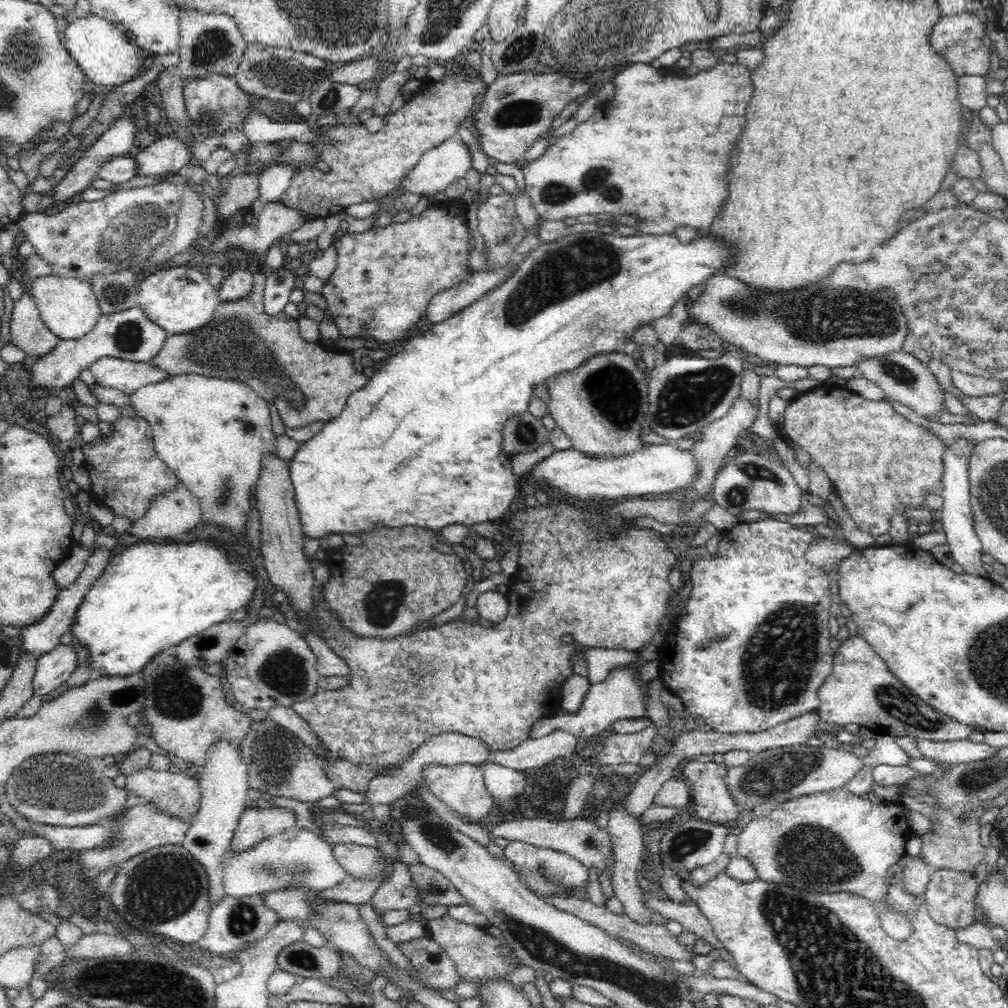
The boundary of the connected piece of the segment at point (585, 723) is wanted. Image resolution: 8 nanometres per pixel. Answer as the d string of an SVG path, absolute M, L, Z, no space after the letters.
M627 668L612 670L606 680L593 684L588 689L576 712L568 712L561 708L554 716L535 722L529 737L541 738L556 730L568 732L576 738L608 736L616 720L646 716L645 692L636 683L634 677L633 672Z

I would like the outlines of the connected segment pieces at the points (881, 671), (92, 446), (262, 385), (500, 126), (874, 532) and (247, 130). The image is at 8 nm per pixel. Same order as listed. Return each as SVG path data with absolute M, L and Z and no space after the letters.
M860 635L842 641L833 654L833 670L824 684L819 686L819 720L840 724L859 724L876 735L892 737L911 736L920 741L958 741L966 740L974 733L988 734L990 731L980 727L961 724L953 718L942 716L890 673L886 662L870 647Z
M121 415L110 424L110 433L98 434L98 438L94 438L92 442L82 441L82 466L91 479L92 500L98 506L110 508L114 518L122 517L134 524L144 516L156 495L172 492L182 482L158 458L151 426L145 418Z
M258 272L253 276L253 286L242 300L222 301L216 310L216 319L190 330L184 334L169 335L159 353L150 361L160 371L168 375L197 374L205 377L218 377L242 381L264 401L274 403L287 428L302 428L318 420L331 421L340 416L348 398L354 393L352 380L358 378L354 368L352 352L325 350L317 343L302 338L297 319L286 316L284 311L278 314L266 314L264 310L264 289L268 275Z
M546 71L542 74L511 74L498 77L486 92L480 112L474 114L474 128L478 132L480 148L486 156L506 164L514 164L526 156L530 146L551 132L556 116L567 104L583 102L592 96L592 87L584 80Z
M810 377L803 378L802 380L796 380L798 388L796 388L796 397L786 405L784 408L784 414L782 414L782 422L777 429L777 434L784 438L790 446L798 446L804 452L808 452L810 455L810 460L814 461L830 479L834 492L840 497L840 500L844 503L850 518L854 520L856 527L862 532L868 532L872 536L880 536L880 534L886 534L889 532L891 527L892 518L895 516L903 516L906 510L910 508L917 508L918 510L928 509L926 507L926 498L928 494L941 493L941 480L943 475L943 452L945 451L945 446L932 431L926 429L923 426L918 426L916 423L910 422L904 415L900 414L891 404L892 400L886 397L884 400L874 401L874 400L864 400L864 398L853 393L851 390L840 386L827 385L826 382L818 382Z
M254 110L248 115L243 132L248 143L254 142L279 142L284 138L290 138L304 143L316 142L316 135L312 133L312 126L308 123L297 124L290 120L288 123L274 122L265 114L259 114Z

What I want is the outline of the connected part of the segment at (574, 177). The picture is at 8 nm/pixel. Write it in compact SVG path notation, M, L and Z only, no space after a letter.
M639 62L632 64L630 68L622 70L616 80L616 96L610 104L601 104L596 115L590 118L588 122L578 124L576 130L566 136L559 138L540 158L530 162L523 167L526 178L526 191L530 195L530 199L534 203L536 212L540 219L543 220L562 220L568 216L580 216L580 214L591 214L603 217L605 214L616 216L636 216L636 225L629 232L640 235L675 235L676 229L682 227L690 227L701 233L705 233L714 219L721 213L723 206L728 198L728 172L730 158L726 160L726 146L730 146L730 142L734 142L734 138L738 138L738 130L746 130L742 126L746 126L744 122L744 114L746 114L748 104L753 96L753 84L750 80L749 69L740 63L726 64L718 63L714 68L706 70L696 70L696 76L690 78L684 75L682 78L674 78L674 76L662 76L658 72L658 68L652 68L651 64Z

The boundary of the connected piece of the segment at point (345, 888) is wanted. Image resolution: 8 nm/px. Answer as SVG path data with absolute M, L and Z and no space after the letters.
M347 876L344 882L340 882L334 888L321 891L321 898L360 906L371 902L380 885L381 880L369 882L369 880L355 880L353 876Z

